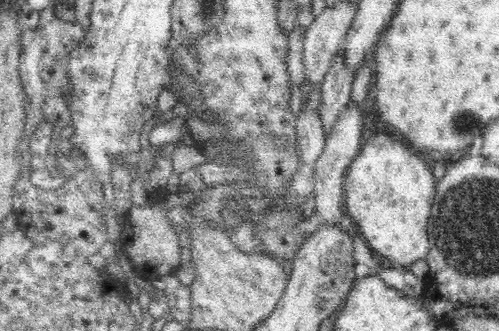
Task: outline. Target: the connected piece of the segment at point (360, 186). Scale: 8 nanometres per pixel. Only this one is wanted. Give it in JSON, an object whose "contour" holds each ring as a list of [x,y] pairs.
{"contour":[[[386,129],[366,143],[345,173],[345,205],[370,250],[386,265],[398,268],[425,259],[429,253],[427,234],[438,181],[432,175],[435,160],[415,153],[396,133]]]}

